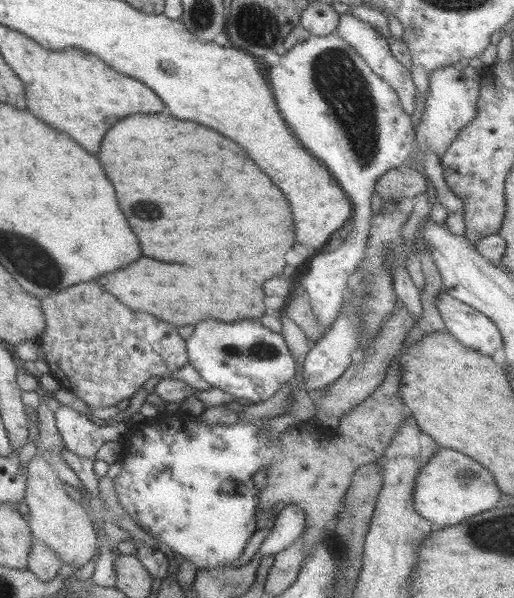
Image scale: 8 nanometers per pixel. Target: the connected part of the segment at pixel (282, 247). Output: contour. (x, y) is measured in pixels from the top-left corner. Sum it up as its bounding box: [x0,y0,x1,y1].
[97,113,295,326]

